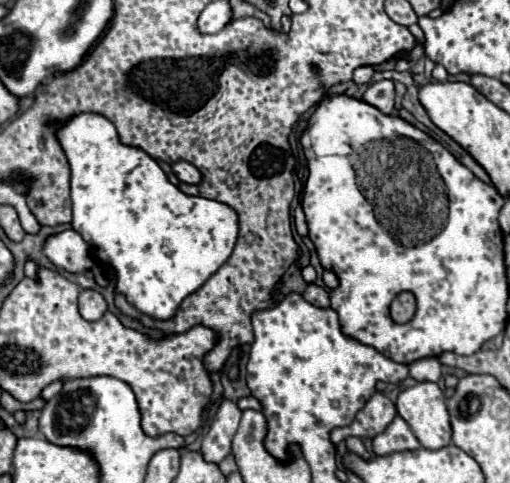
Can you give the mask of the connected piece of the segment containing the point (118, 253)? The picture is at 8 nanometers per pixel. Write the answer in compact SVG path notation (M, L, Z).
M82 112L56 130L72 170L72 228L90 244L96 260L114 268L116 292L122 292L140 312L168 320L180 302L196 292L232 254L238 238L236 212L216 200L186 196L168 182L162 168L144 150L124 146L114 124L102 114Z

